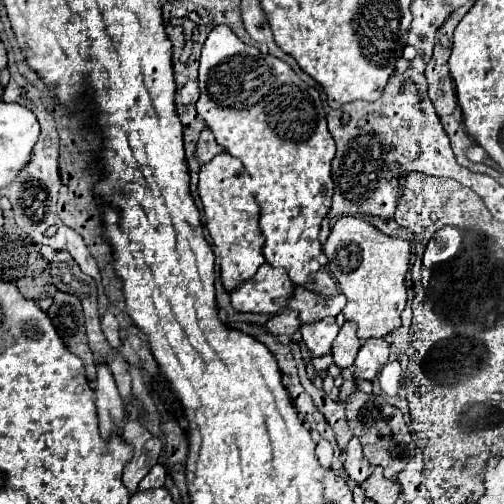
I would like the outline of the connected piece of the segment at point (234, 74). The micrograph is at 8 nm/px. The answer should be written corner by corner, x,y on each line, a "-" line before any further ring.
215,26
205,44
203,44
203,52
201,52
201,66
199,66
199,88
201,88
201,96
197,100
197,114
205,120
207,128
213,132
215,140
219,146
223,146
223,150
235,158
239,158
245,166
245,170
249,172
251,180
253,180
253,196
255,196
255,202
257,206
261,208
259,212
259,226
261,226
261,232
265,234
265,246
263,246
263,254
265,254
265,260
269,264
273,264
275,268
283,268
287,272
287,276
291,278
291,282
295,286
303,286
309,282
309,276
315,274
321,264
317,260
317,256
323,252
321,250
321,242
317,238
317,232
321,228
321,220
327,216
329,208
331,208
331,196
333,196
333,180
331,180
331,160
335,156
335,142
327,130
327,122
325,122
325,110
323,110
323,102
321,102
321,96
315,88
311,88
309,84
305,84
293,70
291,66
287,66
285,62
281,62
279,58
271,56
271,54
261,54
257,48
253,46
247,46
243,44
227,26

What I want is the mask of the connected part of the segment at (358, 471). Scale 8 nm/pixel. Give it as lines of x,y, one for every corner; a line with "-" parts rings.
351,438
349,446
345,450
345,474
355,482
363,482
371,472
373,472
373,466
363,456
359,440

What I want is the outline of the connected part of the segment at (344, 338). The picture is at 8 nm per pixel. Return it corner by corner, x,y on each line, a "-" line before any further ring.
345,322
339,330
339,336
335,338
335,344
331,348
331,354
333,354
333,360
335,364
343,370
343,368
351,368
355,364
355,358
357,358
357,352
361,348
361,340
357,338
357,324
353,322

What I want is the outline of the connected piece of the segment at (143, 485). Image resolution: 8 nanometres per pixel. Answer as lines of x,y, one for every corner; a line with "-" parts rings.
155,464
149,474
139,482
139,488
141,490
149,490
149,488
159,488
159,486
165,486
165,480
167,480
167,472
163,468
163,464

